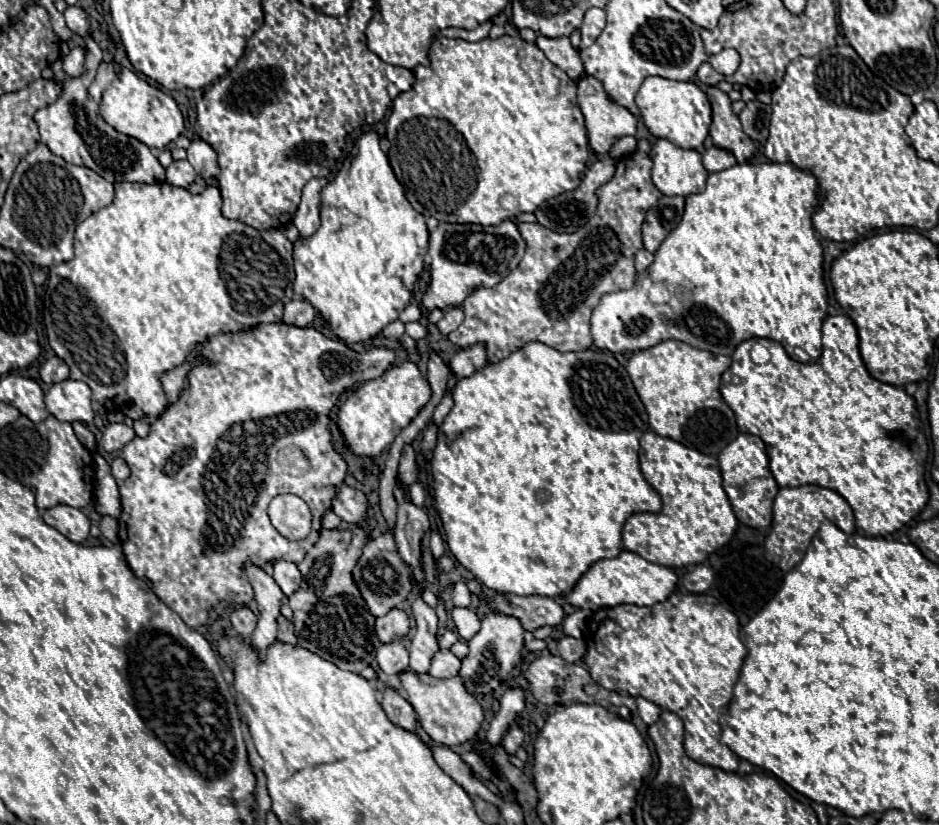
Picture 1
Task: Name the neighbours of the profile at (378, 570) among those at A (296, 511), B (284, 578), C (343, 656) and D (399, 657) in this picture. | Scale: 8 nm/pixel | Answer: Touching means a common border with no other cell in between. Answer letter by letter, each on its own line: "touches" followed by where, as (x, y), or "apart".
A: apart
B: apart
C: touches (356, 585)
D: apart

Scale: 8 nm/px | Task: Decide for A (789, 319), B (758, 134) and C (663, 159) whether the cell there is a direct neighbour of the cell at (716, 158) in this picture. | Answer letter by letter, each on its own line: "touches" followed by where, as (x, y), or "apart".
A: touches (724, 168)
B: apart
C: touches (703, 164)

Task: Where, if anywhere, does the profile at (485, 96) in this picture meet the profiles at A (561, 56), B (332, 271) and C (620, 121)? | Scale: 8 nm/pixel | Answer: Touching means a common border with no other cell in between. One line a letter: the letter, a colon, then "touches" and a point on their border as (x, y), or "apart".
A: touches (554, 63)
B: touches (410, 202)
C: touches (583, 116)

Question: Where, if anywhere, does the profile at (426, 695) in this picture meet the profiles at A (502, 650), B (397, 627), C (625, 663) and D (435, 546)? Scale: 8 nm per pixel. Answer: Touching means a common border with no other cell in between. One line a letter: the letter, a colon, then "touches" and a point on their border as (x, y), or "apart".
A: touches (466, 686)
B: apart
C: apart
D: apart

